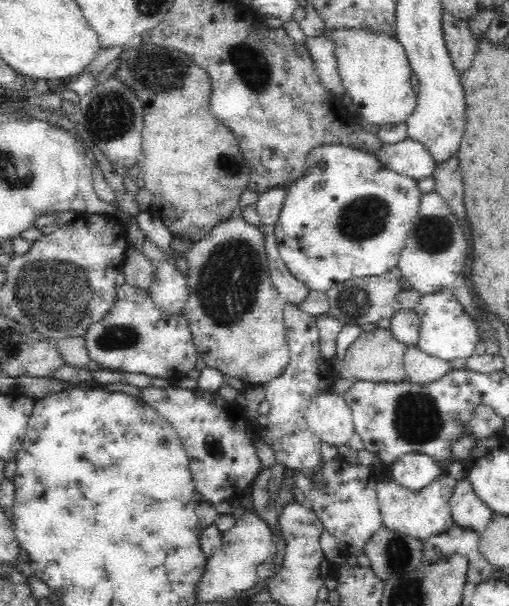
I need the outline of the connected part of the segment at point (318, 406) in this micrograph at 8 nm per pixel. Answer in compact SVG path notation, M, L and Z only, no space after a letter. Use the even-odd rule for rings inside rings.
M330 390L312 399L305 410L305 419L322 444L332 445L335 449L348 444L355 432L351 408L343 395Z

